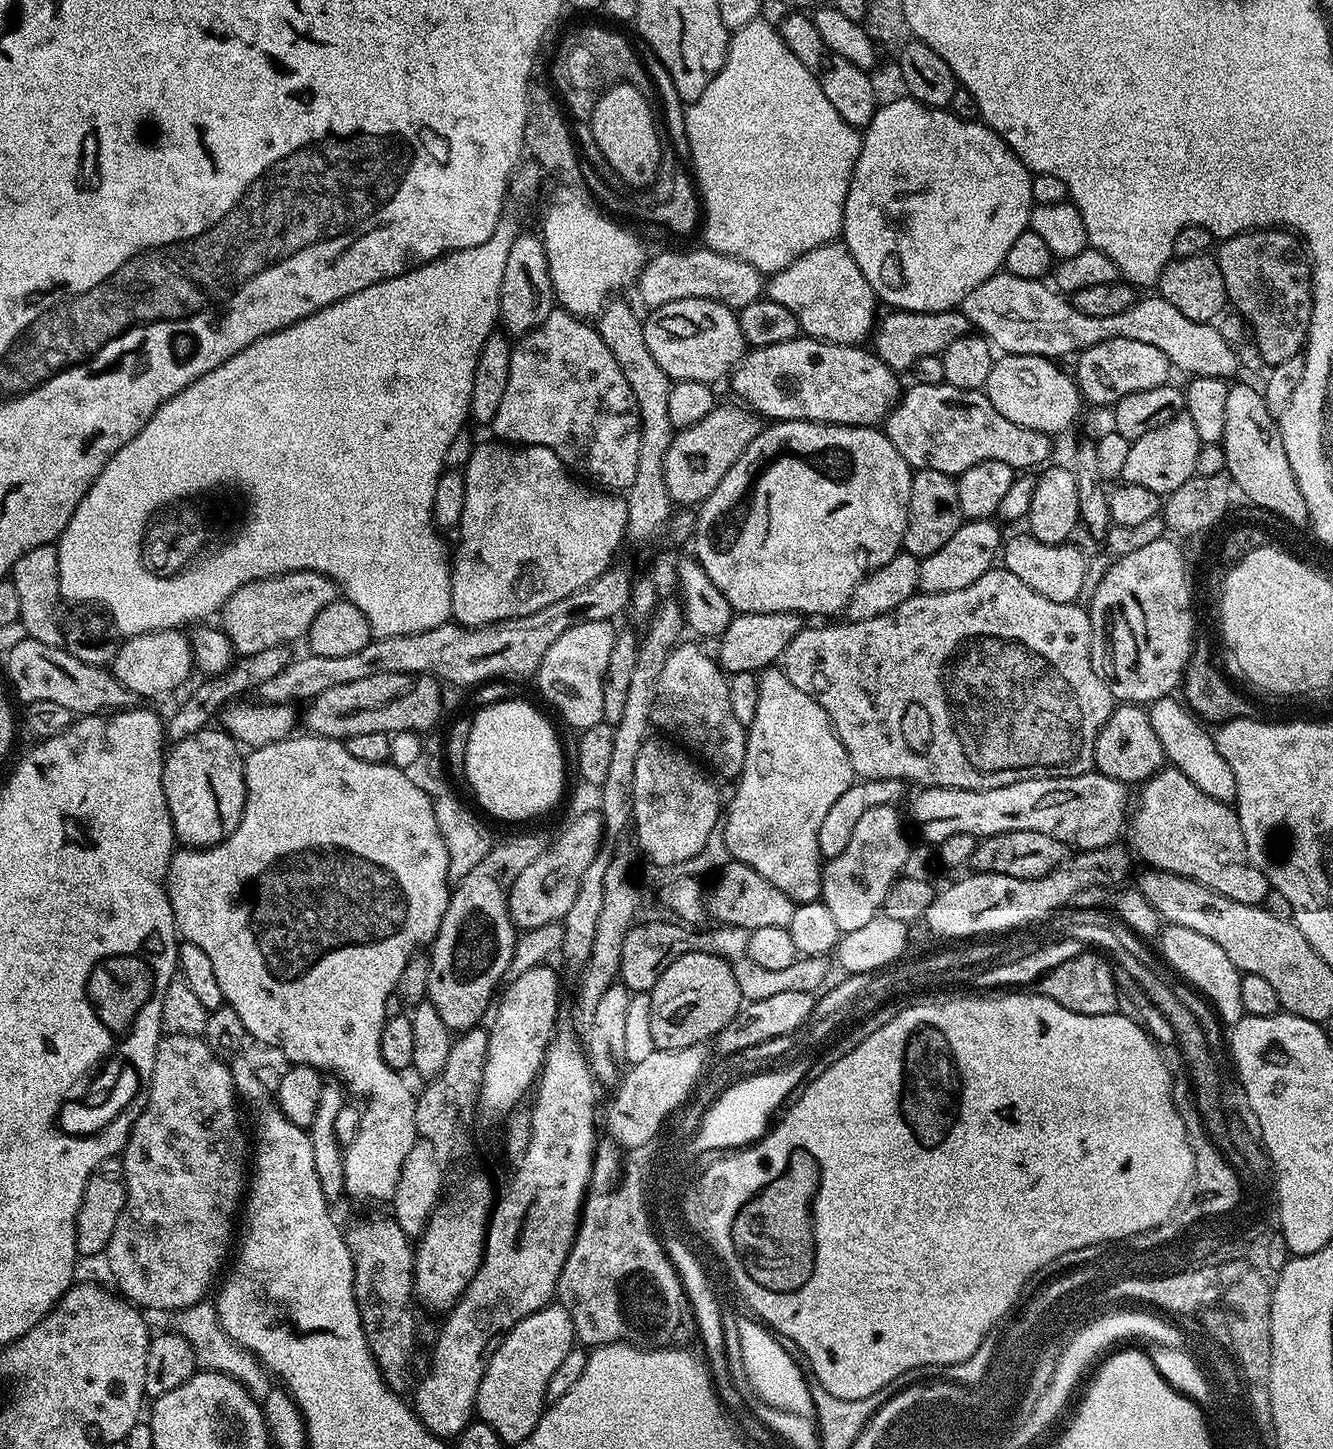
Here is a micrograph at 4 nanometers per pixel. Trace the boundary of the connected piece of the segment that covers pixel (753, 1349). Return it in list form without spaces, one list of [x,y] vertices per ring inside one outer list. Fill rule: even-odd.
[[[740,1318],[737,1322],[742,1360],[751,1391],[756,1391],[760,1395],[757,1397],[765,1404],[793,1408],[798,1413],[812,1416],[812,1399],[804,1380],[805,1372],[796,1365],[794,1358],[790,1358],[790,1354],[786,1354],[786,1350],[782,1350],[779,1339],[759,1319],[751,1319]]]

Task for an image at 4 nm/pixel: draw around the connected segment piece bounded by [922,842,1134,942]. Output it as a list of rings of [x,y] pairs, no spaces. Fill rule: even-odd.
[[[1117,842],[1101,848],[1077,851],[1069,855],[1067,860],[1063,860],[1050,874],[1033,880],[1010,878],[1010,874],[973,871],[972,876],[964,876],[961,880],[954,881],[945,892],[944,889],[937,891],[934,902],[930,902],[930,906],[923,914],[922,924],[925,924],[934,935],[945,936],[948,942],[964,942],[969,938],[988,938],[993,934],[1007,934],[1015,929],[1024,929],[1047,919],[1052,912],[1071,905],[1075,901],[1072,899],[1079,892],[1084,892],[1095,884],[1123,885],[1125,883],[1123,880],[1128,875],[1128,879],[1133,875],[1132,860],[1134,861],[1133,853],[1123,843]]]

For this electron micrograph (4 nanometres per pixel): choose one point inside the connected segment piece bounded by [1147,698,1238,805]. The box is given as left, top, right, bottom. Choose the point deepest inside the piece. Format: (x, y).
(1188, 746)

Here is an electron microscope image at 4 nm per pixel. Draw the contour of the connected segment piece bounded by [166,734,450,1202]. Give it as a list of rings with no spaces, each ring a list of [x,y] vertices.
[[[293,734],[287,740],[279,740],[273,744],[267,744],[261,748],[253,748],[247,753],[244,762],[244,781],[246,782],[246,802],[244,803],[244,813],[238,822],[238,826],[234,830],[234,834],[227,836],[221,844],[213,844],[210,848],[190,848],[181,847],[179,850],[173,851],[172,861],[168,867],[168,879],[166,881],[166,891],[168,901],[172,907],[174,914],[174,922],[176,923],[177,933],[187,943],[199,946],[205,954],[210,958],[210,962],[214,965],[214,975],[218,977],[218,986],[222,986],[222,994],[224,995],[224,1003],[233,1008],[242,1020],[242,1026],[245,1027],[247,1035],[256,1040],[261,1040],[264,1044],[269,1044],[272,1048],[277,1048],[282,1055],[292,1064],[308,1064],[311,1068],[320,1069],[321,1073],[336,1072],[335,1079],[349,1093],[352,1092],[356,1096],[365,1096],[368,1104],[363,1105],[363,1116],[361,1124],[358,1126],[357,1136],[344,1148],[344,1191],[350,1197],[356,1200],[384,1200],[391,1201],[394,1190],[398,1186],[398,1178],[402,1175],[402,1162],[406,1162],[406,1154],[410,1154],[410,1146],[414,1146],[414,1142],[418,1139],[416,1123],[414,1122],[414,1110],[416,1109],[417,1093],[408,1089],[408,1084],[403,1079],[401,1073],[395,1072],[390,1066],[386,1066],[386,1062],[382,1062],[382,1050],[380,1049],[380,1039],[382,1038],[382,1026],[385,1021],[385,1003],[388,998],[396,992],[396,984],[402,976],[402,970],[406,968],[406,964],[410,962],[412,956],[415,956],[418,950],[425,946],[431,945],[438,934],[438,926],[442,926],[442,918],[446,914],[446,906],[450,895],[450,873],[448,871],[448,843],[444,840],[444,835],[440,833],[440,827],[436,821],[436,805],[433,797],[419,783],[416,784],[408,777],[409,773],[403,768],[396,767],[395,764],[389,762],[386,764],[371,764],[370,762],[362,762],[359,758],[354,758],[354,754],[350,754],[350,750],[346,750],[346,746],[339,740],[327,740],[325,736],[313,736],[311,734]]]

